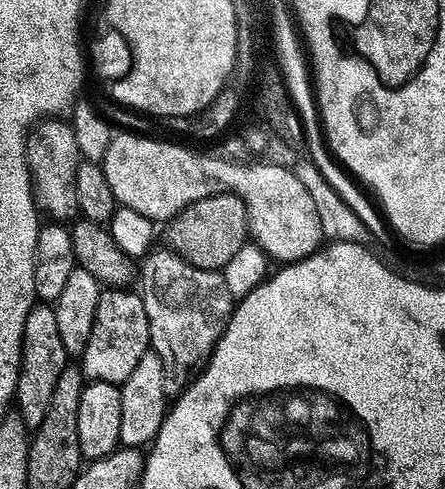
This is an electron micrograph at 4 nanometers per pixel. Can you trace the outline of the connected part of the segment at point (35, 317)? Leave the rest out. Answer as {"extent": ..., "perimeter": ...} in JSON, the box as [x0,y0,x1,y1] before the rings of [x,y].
{"extent":[16,304,68,428],"perimeter":[[[35,304],[28,312],[28,320],[24,320],[22,367],[18,373],[16,395],[17,409],[21,410],[27,426],[37,428],[44,420],[44,412],[48,412],[48,403],[52,400],[52,391],[56,389],[56,380],[60,380],[67,364],[68,355],[60,340],[53,305]]]}

